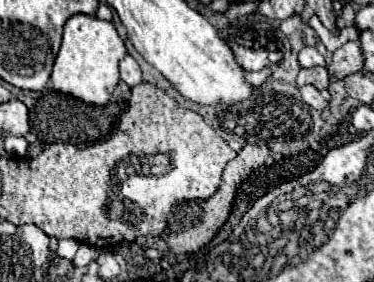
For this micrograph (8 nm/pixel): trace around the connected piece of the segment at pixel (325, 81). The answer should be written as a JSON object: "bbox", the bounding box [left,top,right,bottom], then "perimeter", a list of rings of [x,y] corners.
{"bbox":[296,68,330,90],"perimeter":[[[302,68],[298,78],[296,78],[298,86],[304,84],[314,84],[318,90],[330,88],[330,74],[326,68]]]}

